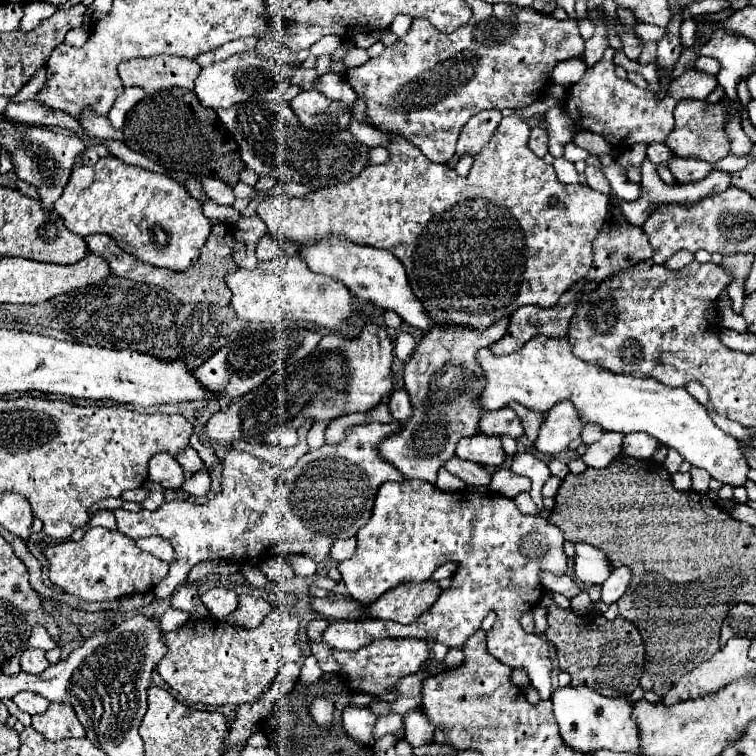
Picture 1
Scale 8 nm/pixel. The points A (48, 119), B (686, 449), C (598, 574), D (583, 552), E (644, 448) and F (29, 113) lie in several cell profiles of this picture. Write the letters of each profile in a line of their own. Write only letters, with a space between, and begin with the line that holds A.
A F
B
C D
E

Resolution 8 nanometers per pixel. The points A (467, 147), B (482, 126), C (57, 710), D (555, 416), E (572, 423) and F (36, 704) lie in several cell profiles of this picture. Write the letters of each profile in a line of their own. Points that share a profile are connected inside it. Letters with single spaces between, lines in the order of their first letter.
A B
C
D E
F

